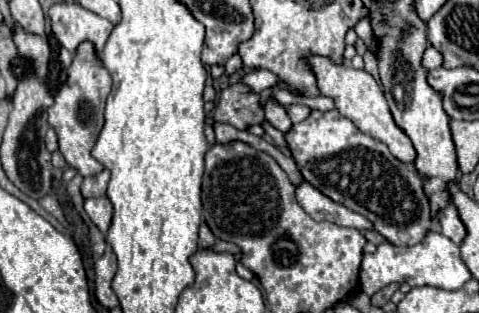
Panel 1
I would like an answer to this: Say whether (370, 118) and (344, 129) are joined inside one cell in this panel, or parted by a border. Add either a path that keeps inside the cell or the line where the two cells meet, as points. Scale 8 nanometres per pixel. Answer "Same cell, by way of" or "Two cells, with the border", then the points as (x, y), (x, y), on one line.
Two cells, with the border (335, 108), (344, 117), (350, 119), (362, 133), (371, 135), (378, 139), (378, 141), (385, 143), (396, 159), (400, 159), (405, 164), (413, 164)

